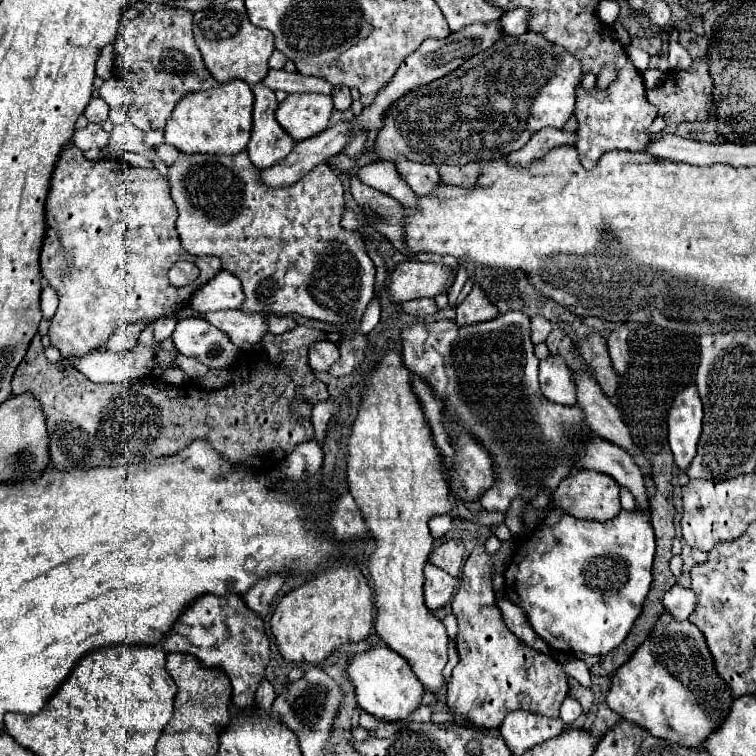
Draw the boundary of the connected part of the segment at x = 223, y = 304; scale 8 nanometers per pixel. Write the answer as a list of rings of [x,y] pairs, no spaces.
[[[221,270],[213,280],[203,284],[193,296],[189,304],[195,312],[213,312],[213,310],[237,310],[243,302],[243,288],[237,276]]]

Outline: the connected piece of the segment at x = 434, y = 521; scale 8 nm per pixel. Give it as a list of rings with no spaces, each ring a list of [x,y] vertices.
[[[450,514],[437,515],[435,518],[431,518],[431,520],[429,520],[431,536],[433,536],[433,538],[443,538],[443,536],[452,529],[454,524],[455,520]]]

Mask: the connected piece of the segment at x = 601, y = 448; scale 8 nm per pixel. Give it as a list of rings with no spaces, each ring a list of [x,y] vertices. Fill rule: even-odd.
[[[589,438],[579,446],[579,468],[597,470],[603,474],[609,474],[619,486],[627,488],[641,510],[649,510],[649,498],[645,492],[645,482],[639,466],[629,458],[625,450],[619,446],[601,440],[601,438]]]

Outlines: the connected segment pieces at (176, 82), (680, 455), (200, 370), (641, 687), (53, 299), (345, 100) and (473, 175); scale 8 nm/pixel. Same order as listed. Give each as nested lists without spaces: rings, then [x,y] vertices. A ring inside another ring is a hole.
[[[137,2],[123,14],[119,36],[113,46],[121,78],[133,92],[133,102],[127,114],[141,132],[163,128],[173,108],[185,94],[219,86],[219,82],[205,68],[201,52],[195,44],[191,10]]]
[[[687,386],[673,400],[673,406],[667,416],[669,424],[669,446],[675,456],[675,464],[681,470],[689,468],[689,462],[695,456],[697,442],[701,436],[703,408],[697,394],[697,386]]]
[[[183,354],[177,356],[177,364],[179,364],[179,368],[181,368],[183,372],[187,372],[187,376],[205,376],[205,374],[209,372],[207,366],[203,366],[199,360],[187,358],[187,356],[183,356]]]
[[[667,612],[659,616],[647,642],[613,674],[607,694],[607,706],[613,712],[649,730],[651,736],[699,750],[705,748],[709,734],[725,722],[731,704],[731,688],[717,674],[703,632],[693,622],[679,622]]]
[[[45,286],[43,292],[41,292],[41,310],[43,310],[43,316],[47,320],[53,318],[55,310],[57,310],[57,304],[59,304],[59,298],[57,298],[55,290],[51,286]]]
[[[337,86],[337,88],[333,88],[331,98],[333,98],[333,106],[335,106],[335,110],[339,110],[339,112],[349,110],[349,106],[351,106],[351,92],[349,92],[349,88],[345,88],[345,86]]]
[[[469,162],[465,166],[443,164],[439,170],[443,174],[443,180],[447,178],[447,184],[451,186],[475,186],[481,174],[481,162]]]

